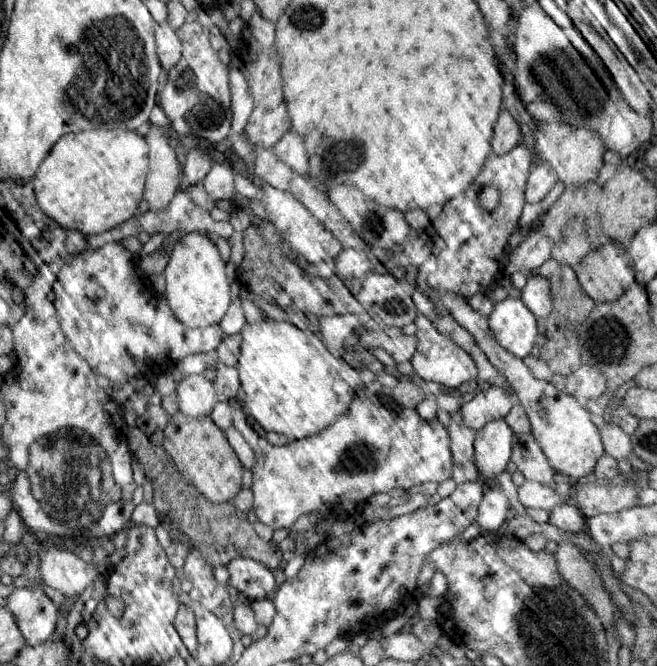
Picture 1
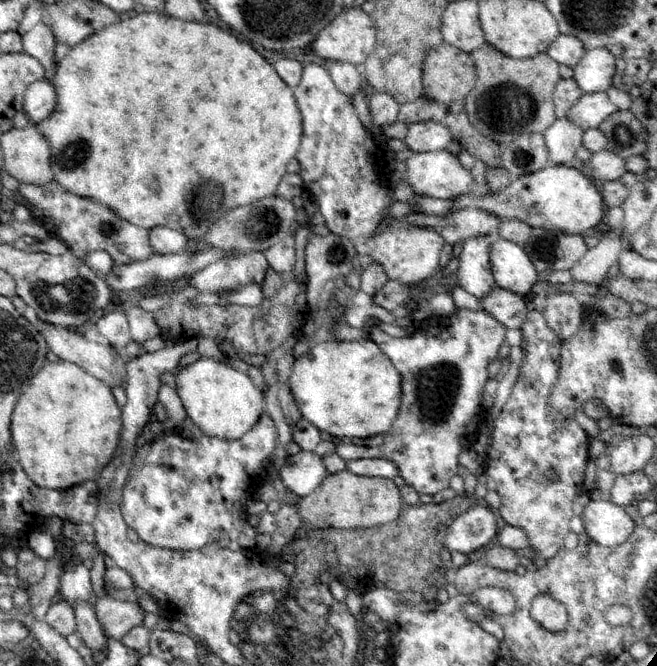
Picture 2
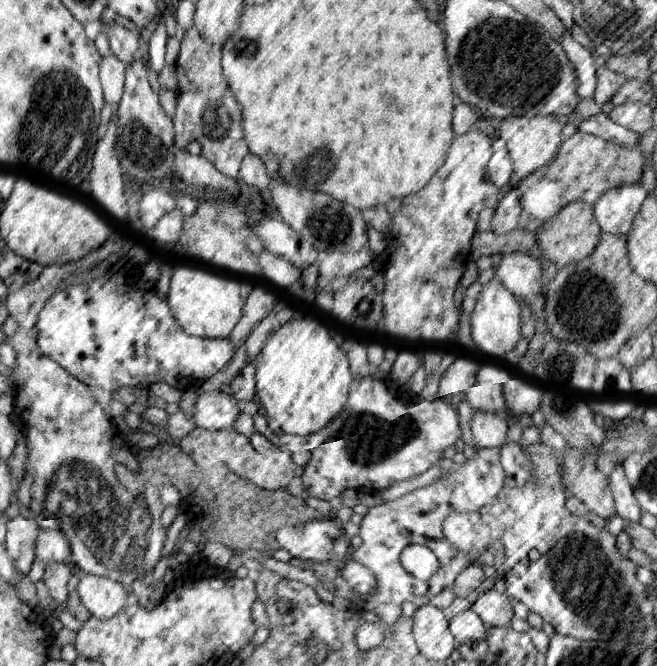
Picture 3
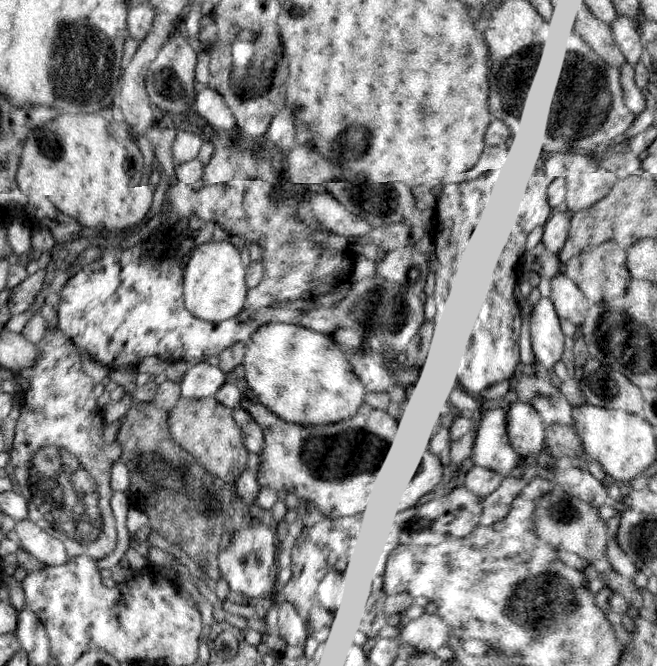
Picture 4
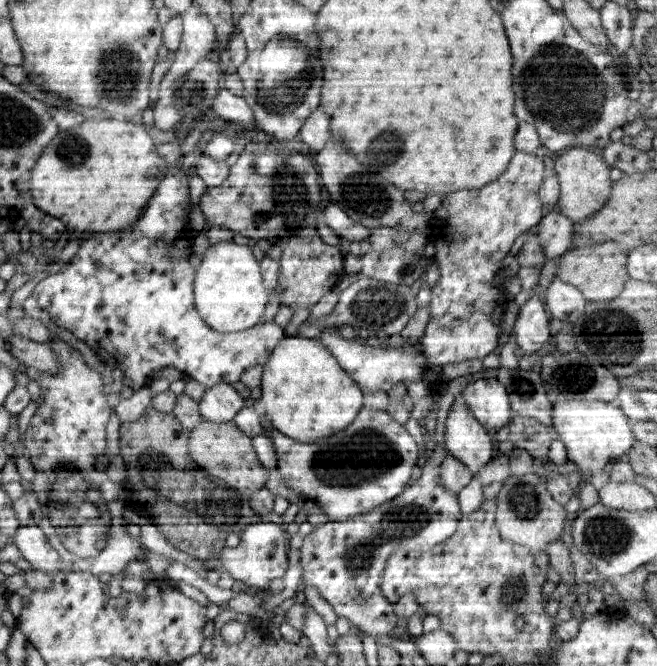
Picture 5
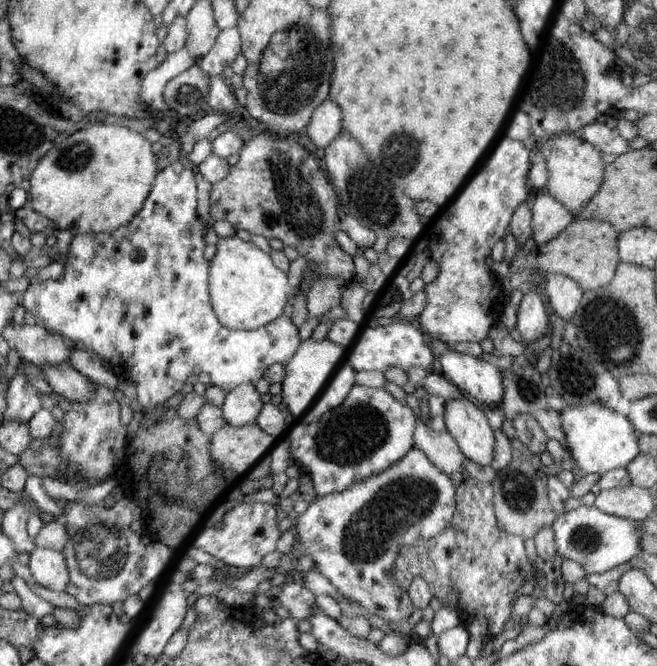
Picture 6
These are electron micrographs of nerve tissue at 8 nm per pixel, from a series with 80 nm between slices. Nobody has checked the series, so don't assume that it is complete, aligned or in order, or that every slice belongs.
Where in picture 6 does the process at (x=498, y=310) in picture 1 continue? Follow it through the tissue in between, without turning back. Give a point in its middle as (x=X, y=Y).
(x=532, y=320)

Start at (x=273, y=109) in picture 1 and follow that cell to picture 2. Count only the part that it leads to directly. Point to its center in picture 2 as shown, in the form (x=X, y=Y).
(x=84, y=224)

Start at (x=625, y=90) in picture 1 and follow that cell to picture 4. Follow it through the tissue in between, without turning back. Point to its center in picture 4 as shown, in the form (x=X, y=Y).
(x=598, y=35)

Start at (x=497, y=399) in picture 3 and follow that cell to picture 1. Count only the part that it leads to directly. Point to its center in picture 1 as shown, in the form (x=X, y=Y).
(x=493, y=405)

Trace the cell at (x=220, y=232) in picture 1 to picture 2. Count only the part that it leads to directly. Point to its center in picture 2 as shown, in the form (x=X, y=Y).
(x=294, y=641)

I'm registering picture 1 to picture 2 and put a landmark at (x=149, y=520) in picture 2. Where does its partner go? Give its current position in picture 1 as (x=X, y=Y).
(x=75, y=300)

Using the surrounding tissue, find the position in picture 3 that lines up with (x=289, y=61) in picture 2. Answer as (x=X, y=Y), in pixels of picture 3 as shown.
(x=466, y=114)

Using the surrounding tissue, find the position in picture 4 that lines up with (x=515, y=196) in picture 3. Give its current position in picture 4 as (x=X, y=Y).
(x=561, y=222)

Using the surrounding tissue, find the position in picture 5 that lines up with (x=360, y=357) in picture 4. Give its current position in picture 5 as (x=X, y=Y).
(x=352, y=355)

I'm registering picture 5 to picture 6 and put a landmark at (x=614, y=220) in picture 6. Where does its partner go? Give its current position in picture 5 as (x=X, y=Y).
(x=624, y=240)

